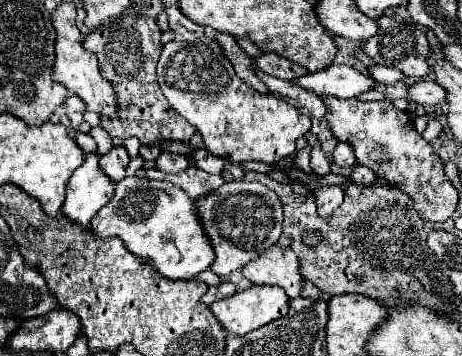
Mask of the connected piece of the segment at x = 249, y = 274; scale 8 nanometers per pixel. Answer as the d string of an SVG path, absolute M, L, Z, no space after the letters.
M272 245L272 249L266 249L264 253L260 253L260 257L250 261L244 267L244 277L254 285L284 287L290 299L296 299L302 287L298 257L290 247L282 249L280 245Z

